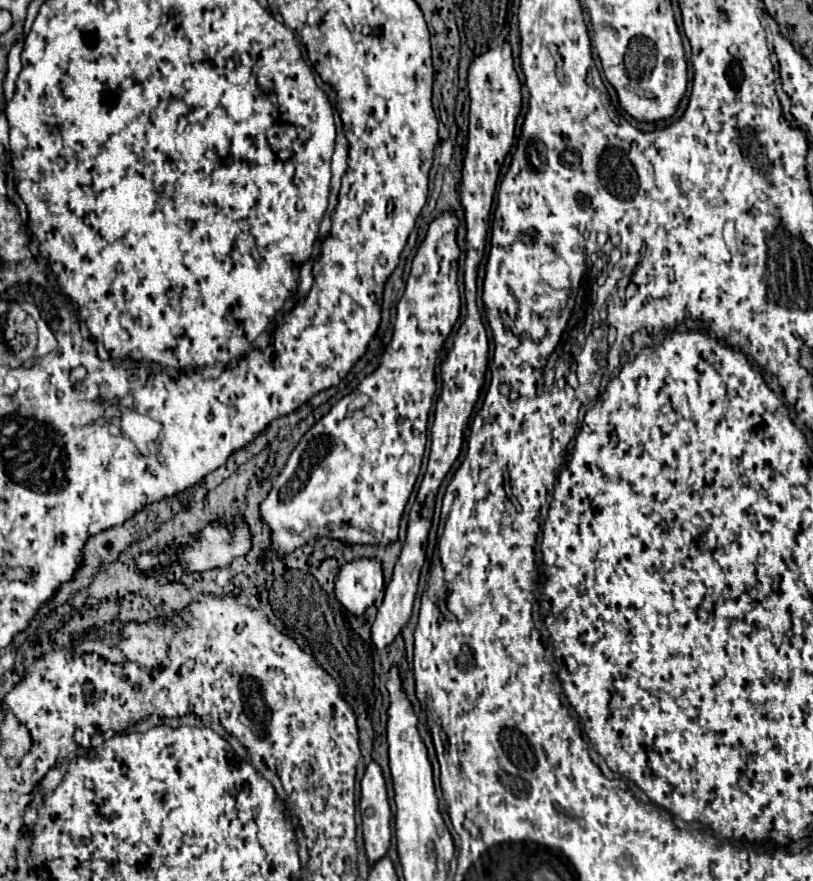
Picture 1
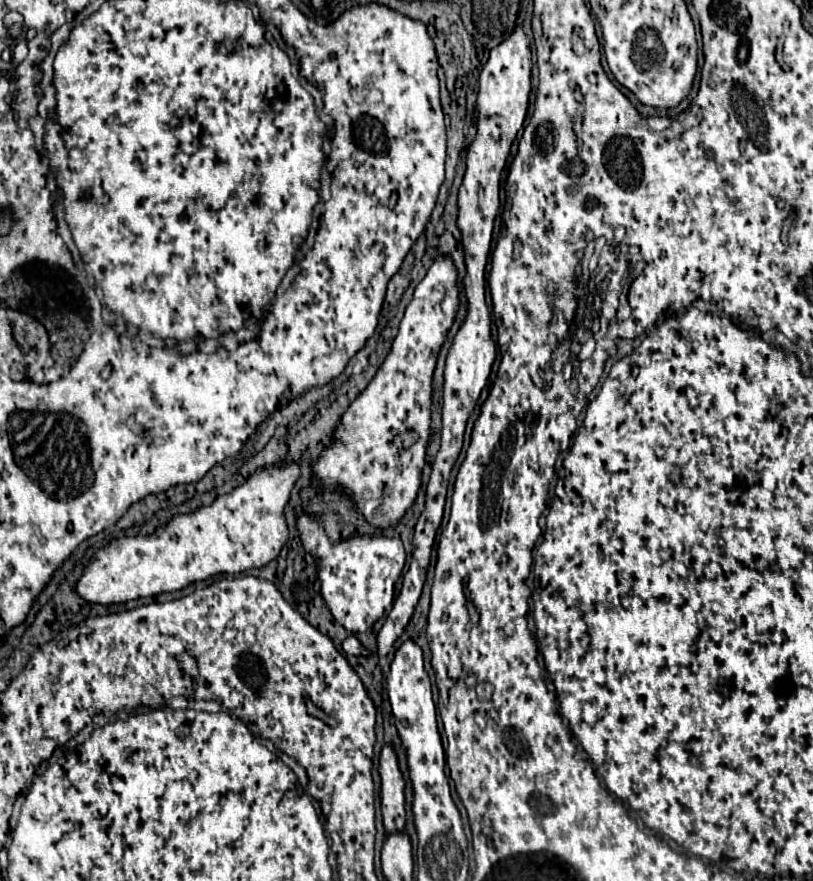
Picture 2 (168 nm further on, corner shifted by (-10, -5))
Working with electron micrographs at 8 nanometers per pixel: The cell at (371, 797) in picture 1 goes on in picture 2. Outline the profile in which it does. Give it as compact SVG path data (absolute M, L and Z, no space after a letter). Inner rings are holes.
M388 743L380 755L380 797L382 797L382 817L384 829L388 833L402 831L406 821L406 799L404 799L404 777L398 765L394 747Z

